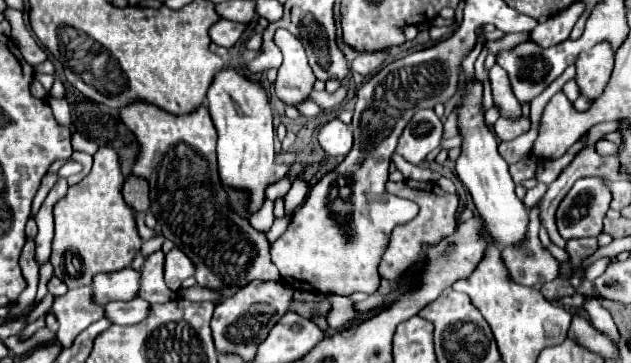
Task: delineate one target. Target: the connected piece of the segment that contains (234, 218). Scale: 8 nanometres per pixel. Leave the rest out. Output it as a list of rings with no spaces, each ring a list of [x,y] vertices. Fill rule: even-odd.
[[[131,102],[119,110],[119,116],[141,146],[133,174],[147,178],[151,188],[151,212],[163,236],[191,254],[197,282],[229,298],[255,278],[279,280],[281,276],[271,262],[265,234],[251,228],[247,218],[233,212],[227,204],[227,194],[217,174],[217,134],[207,106],[201,104],[189,114],[171,114],[165,110],[161,114],[159,108],[149,102]]]

